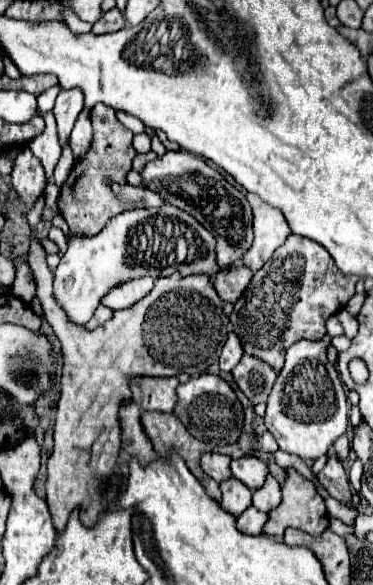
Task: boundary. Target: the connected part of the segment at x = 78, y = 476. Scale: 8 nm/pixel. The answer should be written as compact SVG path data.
M31 237L29 243L29 267L37 283L37 297L41 301L45 319L53 327L63 355L61 367L61 399L57 403L57 421L55 421L55 447L47 461L47 505L55 525L57 535L65 531L65 521L73 509L79 509L79 519L85 527L93 527L99 521L99 511L103 509L101 499L101 481L111 477L117 469L121 457L121 405L133 397L131 379L133 377L175 377L187 373L197 377L205 373L213 363L219 361L221 349L227 341L227 315L223 313L223 301L213 289L209 277L191 275L191 277L167 277L157 279L151 293L137 301L131 309L115 311L115 315L101 327L87 331L83 325L73 323L65 309L57 303L53 295L53 271L45 261L47 253L37 237Z

